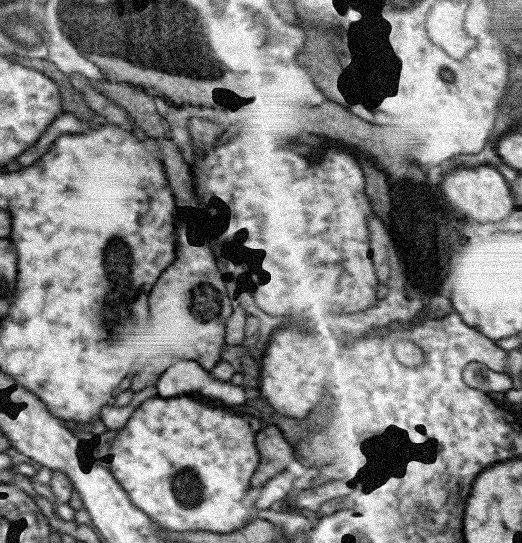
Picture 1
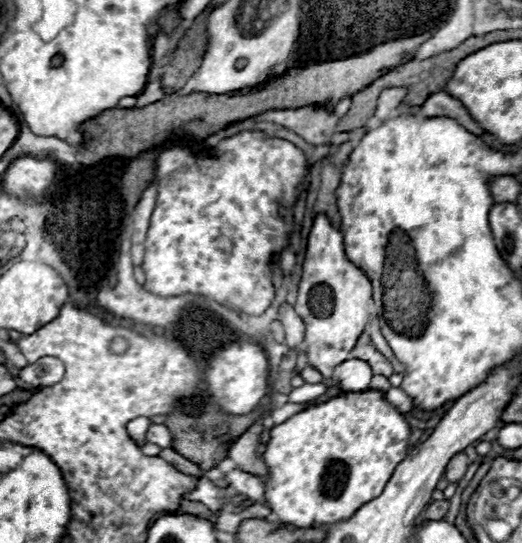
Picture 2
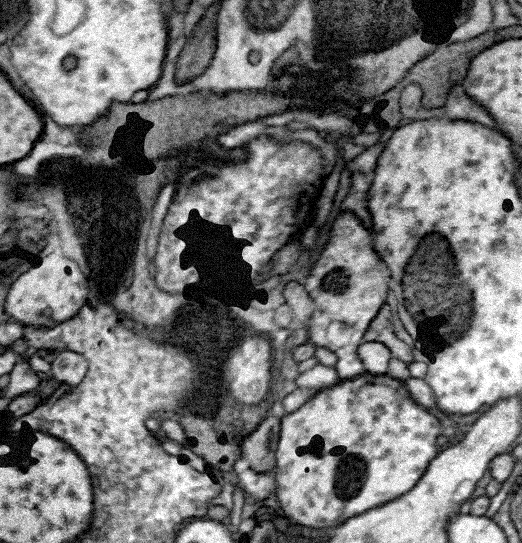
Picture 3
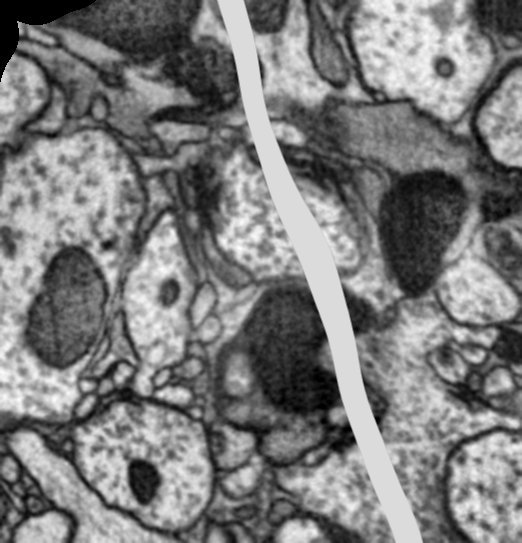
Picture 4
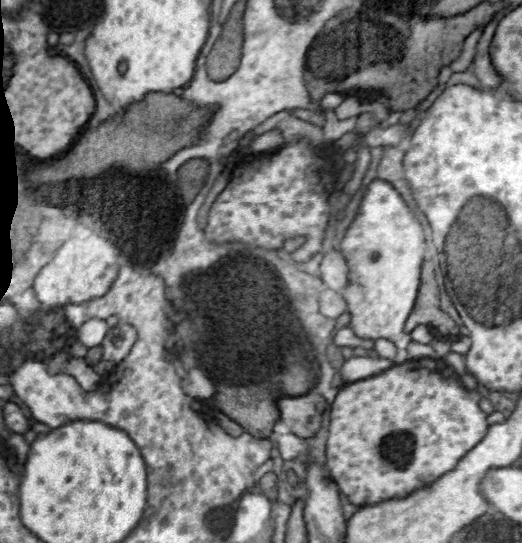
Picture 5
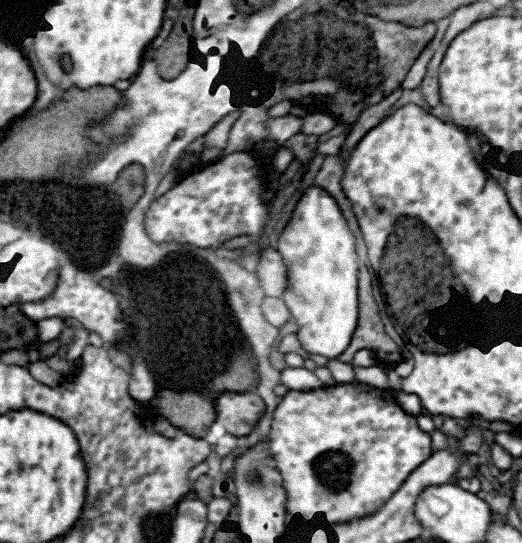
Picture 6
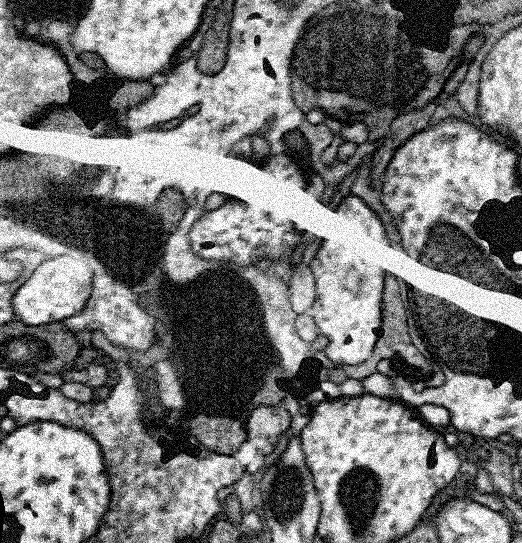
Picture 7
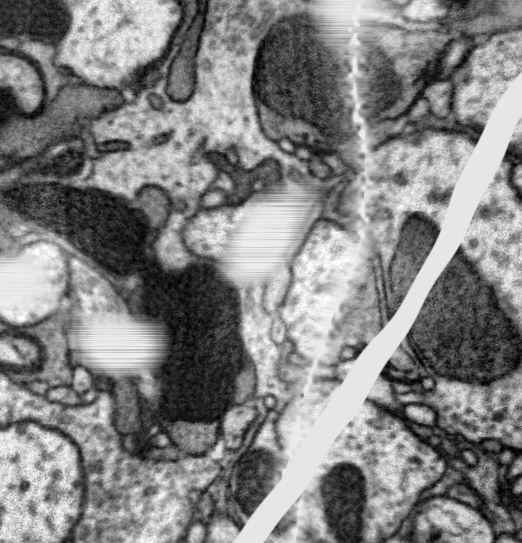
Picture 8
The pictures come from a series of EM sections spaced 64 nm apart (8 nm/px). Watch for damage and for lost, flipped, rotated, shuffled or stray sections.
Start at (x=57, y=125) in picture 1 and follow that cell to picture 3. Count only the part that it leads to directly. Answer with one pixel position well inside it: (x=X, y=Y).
(x=460, y=107)

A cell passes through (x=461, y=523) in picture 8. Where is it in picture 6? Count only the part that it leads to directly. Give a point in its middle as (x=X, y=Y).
(x=460, y=517)

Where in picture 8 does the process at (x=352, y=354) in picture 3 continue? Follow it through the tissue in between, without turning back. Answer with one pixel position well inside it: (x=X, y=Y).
(x=325, y=273)

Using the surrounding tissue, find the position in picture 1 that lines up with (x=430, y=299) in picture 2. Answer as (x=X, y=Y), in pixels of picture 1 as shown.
(x=90, y=323)

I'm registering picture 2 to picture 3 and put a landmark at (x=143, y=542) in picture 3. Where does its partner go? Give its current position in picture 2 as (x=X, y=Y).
(x=116, y=542)

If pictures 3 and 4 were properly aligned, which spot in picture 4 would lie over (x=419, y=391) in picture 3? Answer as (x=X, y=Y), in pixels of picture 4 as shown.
(x=85, y=403)

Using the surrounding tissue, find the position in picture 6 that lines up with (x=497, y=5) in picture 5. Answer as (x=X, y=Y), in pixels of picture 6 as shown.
(x=449, y=24)

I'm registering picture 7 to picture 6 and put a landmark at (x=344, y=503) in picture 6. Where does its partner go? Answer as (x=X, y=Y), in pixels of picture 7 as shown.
(x=372, y=521)

